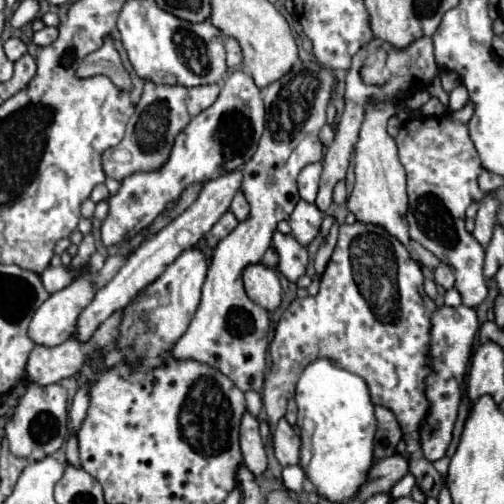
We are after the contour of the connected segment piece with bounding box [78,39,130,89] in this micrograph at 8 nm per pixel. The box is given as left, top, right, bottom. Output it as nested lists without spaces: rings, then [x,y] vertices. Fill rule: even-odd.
[[[104,39],[104,45],[90,53],[78,69],[78,77],[90,77],[98,73],[108,75],[120,89],[130,89],[130,77],[120,61],[118,51],[112,45],[112,39]]]

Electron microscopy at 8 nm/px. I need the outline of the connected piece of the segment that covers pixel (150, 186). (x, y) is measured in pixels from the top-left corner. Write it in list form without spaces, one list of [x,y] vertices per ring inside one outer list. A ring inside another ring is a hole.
[[[232,71],[222,85],[222,91],[212,107],[194,117],[188,127],[176,137],[170,159],[160,171],[134,173],[126,177],[120,191],[110,197],[110,213],[102,223],[102,243],[106,247],[118,245],[138,231],[148,227],[170,201],[178,199],[180,193],[200,181],[216,179],[226,171],[242,167],[256,151],[260,135],[264,131],[264,103],[260,89],[252,77],[244,71]]]

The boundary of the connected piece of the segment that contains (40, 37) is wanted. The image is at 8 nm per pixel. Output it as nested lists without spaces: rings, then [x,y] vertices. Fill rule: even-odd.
[[[44,27],[42,31],[34,33],[34,43],[40,45],[40,47],[46,47],[46,45],[50,45],[50,43],[56,41],[56,35],[58,35],[56,27]]]

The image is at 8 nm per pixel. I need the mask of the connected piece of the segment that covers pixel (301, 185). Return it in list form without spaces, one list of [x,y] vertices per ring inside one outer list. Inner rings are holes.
[[[320,163],[306,165],[300,171],[300,175],[298,175],[298,193],[300,193],[300,199],[304,199],[308,203],[314,203],[316,201],[320,175],[322,175],[322,165]]]

